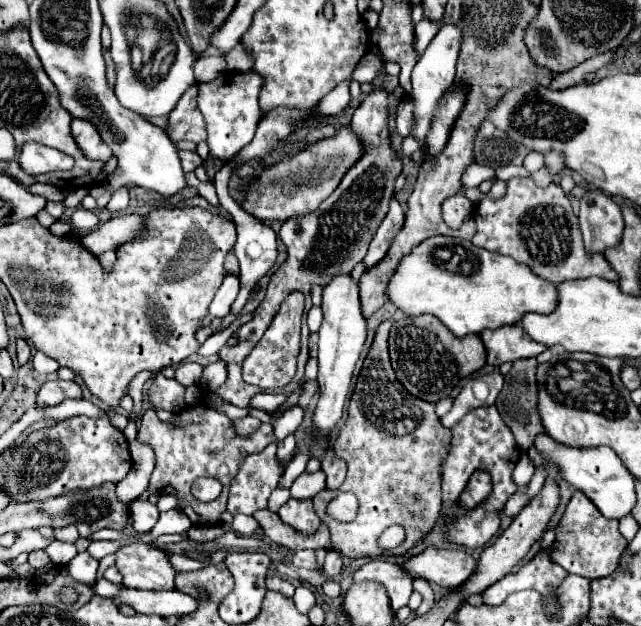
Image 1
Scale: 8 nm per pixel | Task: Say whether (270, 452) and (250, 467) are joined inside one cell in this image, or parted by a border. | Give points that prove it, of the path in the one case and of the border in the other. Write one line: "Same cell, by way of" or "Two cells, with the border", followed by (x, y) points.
Same cell, by way of (261, 461)

